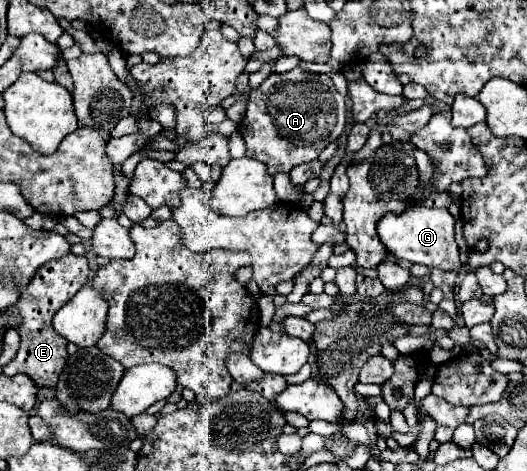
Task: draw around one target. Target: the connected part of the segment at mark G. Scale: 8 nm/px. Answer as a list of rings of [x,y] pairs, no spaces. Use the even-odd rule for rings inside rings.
[[[405,209],[401,215],[387,213],[379,225],[379,237],[383,245],[389,249],[391,255],[399,259],[407,259],[411,263],[421,263],[427,265],[429,269],[443,269],[443,271],[459,271],[461,261],[459,261],[459,247],[455,243],[455,219],[447,209]]]

